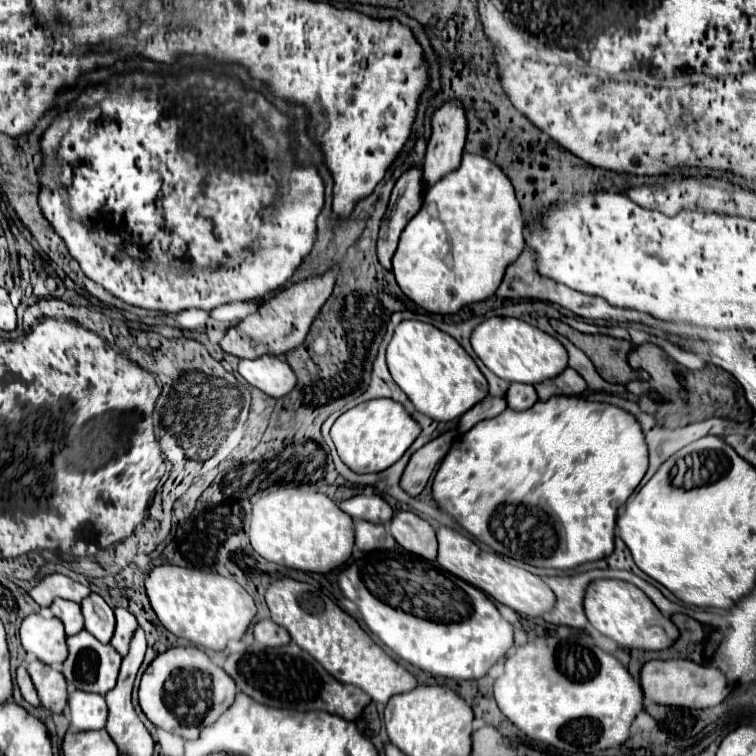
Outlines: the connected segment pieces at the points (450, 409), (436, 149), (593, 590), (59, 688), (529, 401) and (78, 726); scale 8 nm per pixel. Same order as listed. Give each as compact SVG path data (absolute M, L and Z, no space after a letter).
M403 320L395 328L395 334L387 346L387 366L393 380L407 394L413 406L437 422L461 418L487 396L487 380L473 358L453 336L427 322Z
M461 100L443 102L441 108L435 110L431 118L431 126L433 126L433 134L431 134L425 164L423 164L423 176L427 186L431 186L431 182L437 182L443 174L447 174L447 170L455 170L455 166L459 166L459 158L463 156L463 146L467 138L467 116L465 116L463 102Z
M623 580L591 582L585 594L585 616L593 628L597 628L603 636L615 640L621 648L665 650L679 636L675 624L669 618L665 618L637 586Z
M39 660L27 662L25 668L37 688L41 704L51 712L63 712L67 706L67 684L63 674Z
M511 384L505 400L511 410L527 410L537 402L537 392L531 384Z
M75 690L69 696L69 714L71 714L71 728L77 732L85 732L105 728L109 710L103 696Z

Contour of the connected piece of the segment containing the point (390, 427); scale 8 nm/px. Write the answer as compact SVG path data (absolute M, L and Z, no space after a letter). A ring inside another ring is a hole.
M389 398L369 400L347 410L335 420L331 428L331 438L335 442L339 458L357 474L387 470L407 452L407 448L415 442L419 434L421 426L399 402Z

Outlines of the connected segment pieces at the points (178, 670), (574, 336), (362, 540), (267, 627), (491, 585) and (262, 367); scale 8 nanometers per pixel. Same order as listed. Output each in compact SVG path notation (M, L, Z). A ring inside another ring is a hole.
M177 646L159 654L145 670L139 684L139 706L157 728L195 740L203 726L215 722L219 714L231 706L235 694L235 682L231 682L231 678L215 666L203 650Z
M553 320L551 326L557 334L569 338L579 350L585 352L585 356L595 364L603 380L613 384L627 384L633 380L633 370L627 364L627 354L631 346L625 340L615 340L601 334L581 334L559 320Z
M355 520L355 546L359 550L389 550L395 546L393 536L387 532L383 524L373 524L367 520Z
M261 620L253 626L253 636L259 644L263 646L283 646L287 644L291 638L285 630L281 630L281 626L277 626L271 620Z
M447 526L437 528L437 542L439 542L437 562L443 568L447 568L447 572L463 578L465 582L473 584L475 588L483 590L487 596L491 596L497 602L513 608L515 612L519 612L523 616L537 618L543 612L551 610L551 606L555 604L555 596L553 596L551 588L539 576L514 566L513 558L501 556L494 551L485 552L471 538L463 536L461 532L457 532L453 528L447 528Z
M261 356L255 360L239 360L237 372L267 396L281 398L295 386L293 370L275 356Z

